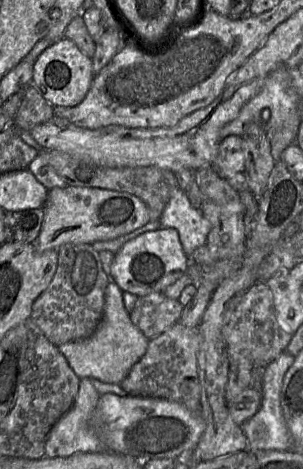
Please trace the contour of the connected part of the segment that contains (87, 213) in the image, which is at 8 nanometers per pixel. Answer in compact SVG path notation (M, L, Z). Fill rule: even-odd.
M55 187L48 191L44 219L33 243L37 250L58 249L64 244L93 244L133 232L150 221L149 208L135 195L101 188Z

